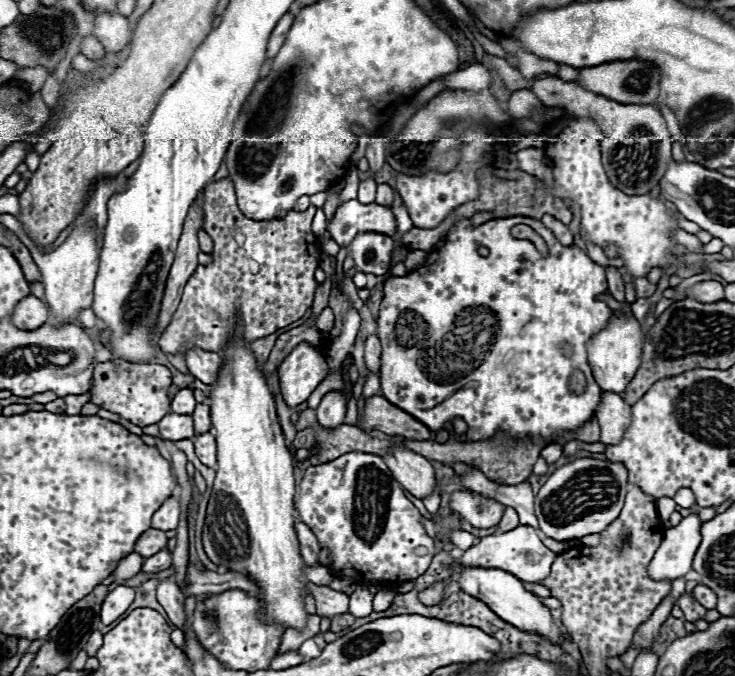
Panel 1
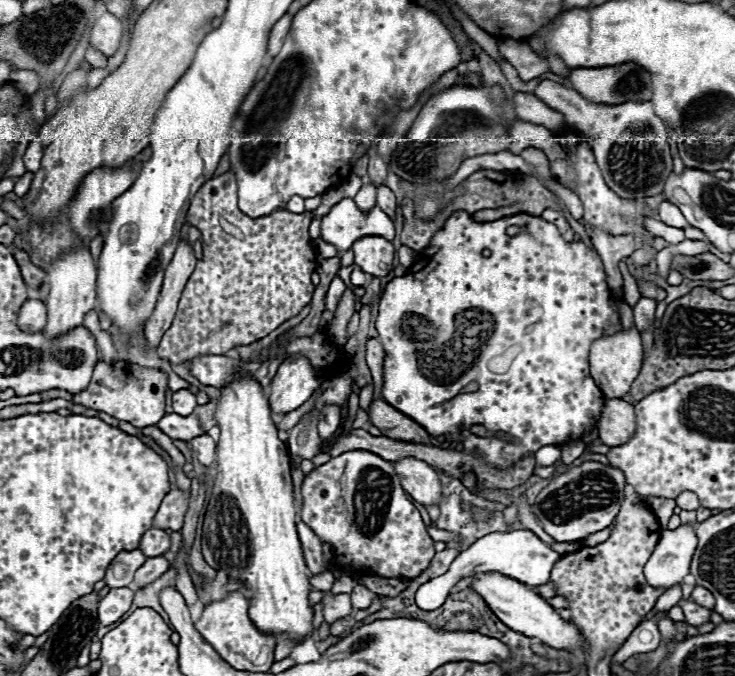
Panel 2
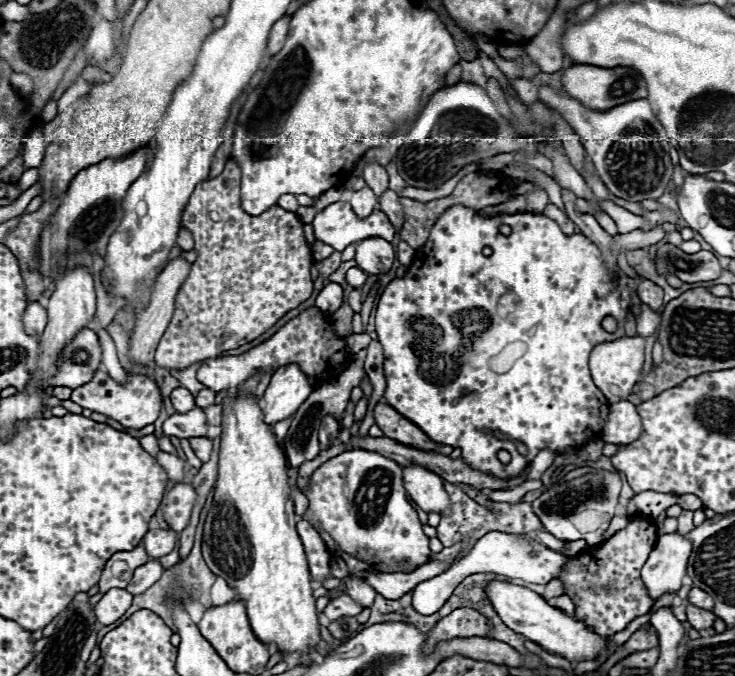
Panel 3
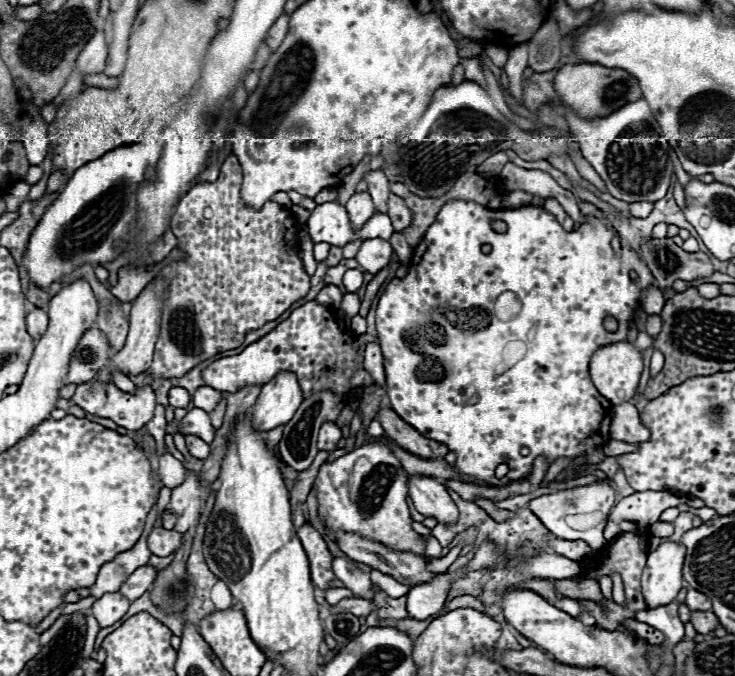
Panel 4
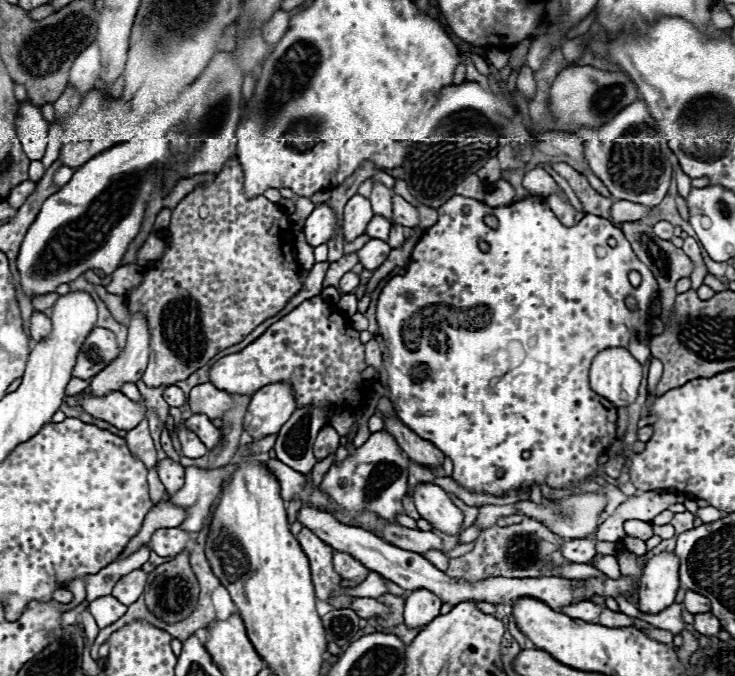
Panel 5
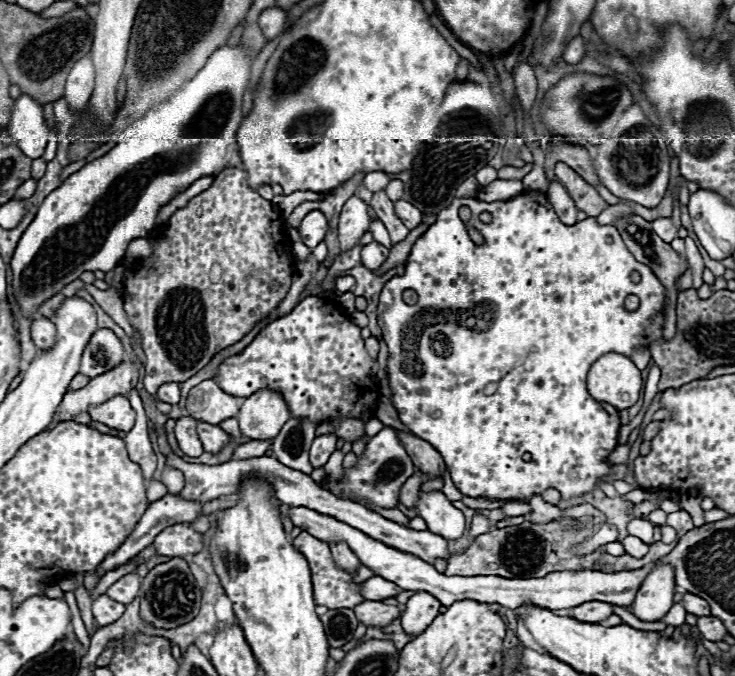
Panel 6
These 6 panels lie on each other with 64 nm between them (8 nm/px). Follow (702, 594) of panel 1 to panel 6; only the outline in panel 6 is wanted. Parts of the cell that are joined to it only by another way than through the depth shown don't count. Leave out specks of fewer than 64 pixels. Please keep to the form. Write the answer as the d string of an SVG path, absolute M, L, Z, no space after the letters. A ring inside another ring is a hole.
M684 594L684 598L682 598L682 606L686 608L688 614L694 614L694 616L708 616L708 614L710 614L708 602L706 602L706 600L700 600L700 596Z

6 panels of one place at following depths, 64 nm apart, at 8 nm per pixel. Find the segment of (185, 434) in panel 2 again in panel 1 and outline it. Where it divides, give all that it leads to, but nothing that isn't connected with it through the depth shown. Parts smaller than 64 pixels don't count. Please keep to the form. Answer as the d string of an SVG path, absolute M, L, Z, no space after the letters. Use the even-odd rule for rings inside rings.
M168 414L158 422L160 428L160 438L162 440L184 440L194 436L194 424L192 416L188 414Z

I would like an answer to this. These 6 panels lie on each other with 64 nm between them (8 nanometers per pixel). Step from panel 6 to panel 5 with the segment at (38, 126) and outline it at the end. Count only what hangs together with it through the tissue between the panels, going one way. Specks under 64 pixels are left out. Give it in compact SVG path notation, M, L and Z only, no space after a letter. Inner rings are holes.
M22 102L16 116L16 134L30 160L40 160L46 152L50 124L42 118L40 106L32 102Z

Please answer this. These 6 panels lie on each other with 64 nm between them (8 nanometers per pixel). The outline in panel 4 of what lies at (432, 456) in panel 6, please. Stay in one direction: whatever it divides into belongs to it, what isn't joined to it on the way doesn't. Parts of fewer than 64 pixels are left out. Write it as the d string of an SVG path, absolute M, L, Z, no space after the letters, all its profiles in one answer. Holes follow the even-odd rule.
M382 406L378 410L378 422L382 424L382 428L390 440L394 440L398 446L402 446L404 450L408 450L412 454L418 454L422 458L444 458L448 454L448 448L444 448L444 444L436 444L434 440L424 438L410 424L400 420L400 416L396 416L396 412L392 412L392 408Z

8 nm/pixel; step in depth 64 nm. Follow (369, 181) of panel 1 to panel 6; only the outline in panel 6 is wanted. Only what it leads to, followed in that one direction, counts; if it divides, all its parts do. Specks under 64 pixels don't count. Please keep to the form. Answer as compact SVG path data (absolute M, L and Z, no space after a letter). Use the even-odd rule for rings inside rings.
M352 196L340 214L338 222L338 242L340 242L340 254L352 250L358 242L358 238L368 230L370 216L368 216L368 204L360 200L358 196Z

